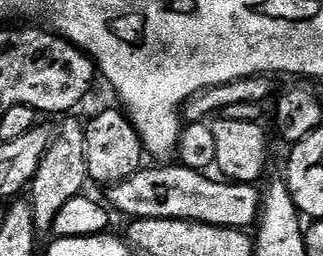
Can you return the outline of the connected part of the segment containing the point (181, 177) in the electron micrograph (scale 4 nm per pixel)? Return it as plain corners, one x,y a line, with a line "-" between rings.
181,165
143,166
132,177
109,188
109,206
131,220
148,217
165,219
191,219
194,223
207,223
217,227
250,229
259,222
264,211
264,195
253,183
231,183
209,179
209,174
193,171

